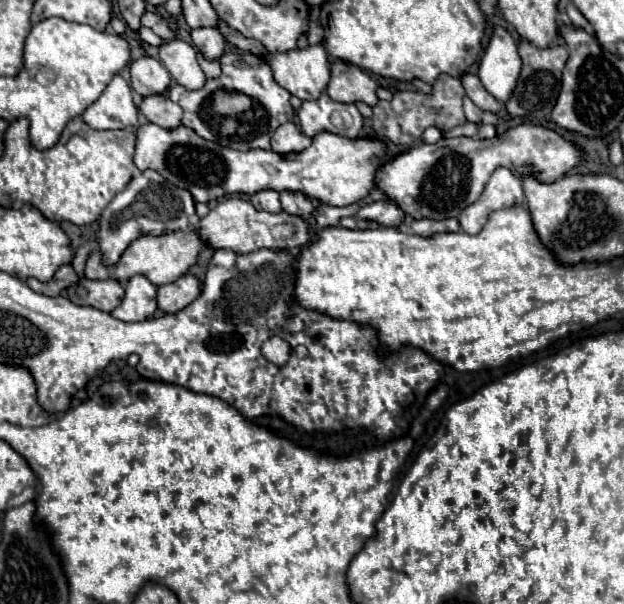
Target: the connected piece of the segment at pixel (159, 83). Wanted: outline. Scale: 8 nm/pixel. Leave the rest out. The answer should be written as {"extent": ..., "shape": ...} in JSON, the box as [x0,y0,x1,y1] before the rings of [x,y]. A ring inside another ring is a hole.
{"extent":[131,56,171,98],"shape":[[[143,56],[131,62],[131,88],[147,98],[155,94],[165,94],[171,86],[171,76],[163,64],[151,56]]]}

